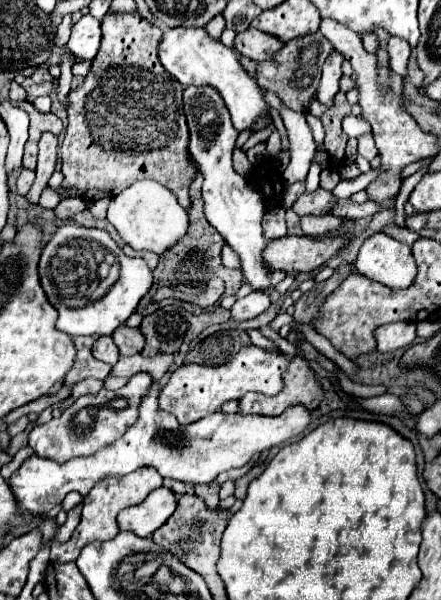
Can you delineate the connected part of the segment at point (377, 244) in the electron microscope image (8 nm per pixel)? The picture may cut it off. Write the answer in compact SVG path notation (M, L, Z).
M385 232L367 238L355 260L359 274L389 286L391 290L409 288L417 276L411 248Z

